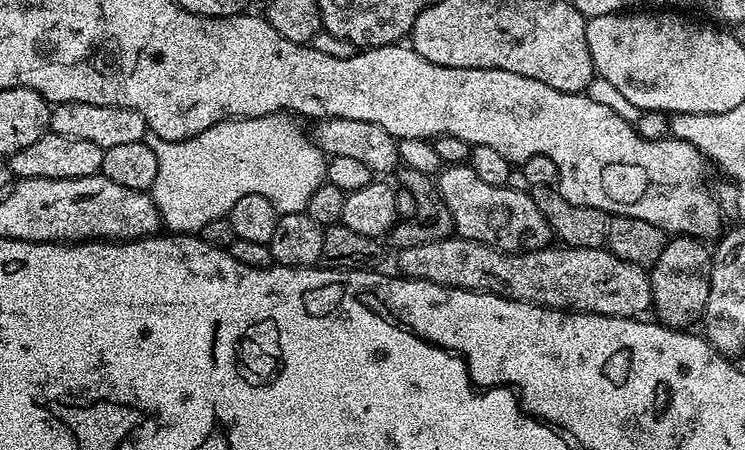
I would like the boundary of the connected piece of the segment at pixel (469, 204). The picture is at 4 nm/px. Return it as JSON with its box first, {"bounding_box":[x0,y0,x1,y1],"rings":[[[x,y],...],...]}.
{"bounding_box":[438,163,553,252],"rings":[[[467,163],[445,167],[438,176],[442,202],[452,215],[457,237],[477,240],[500,252],[536,252],[553,243],[552,227],[536,205],[535,195],[513,186],[489,186]]]}

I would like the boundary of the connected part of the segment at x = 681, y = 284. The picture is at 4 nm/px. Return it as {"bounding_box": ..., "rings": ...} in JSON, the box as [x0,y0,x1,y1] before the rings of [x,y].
{"bounding_box":[652,235,712,330],"rings":[[[673,235],[662,250],[662,258],[652,265],[652,308],[659,323],[677,330],[688,330],[704,315],[706,298],[710,298],[712,253],[697,237]]]}

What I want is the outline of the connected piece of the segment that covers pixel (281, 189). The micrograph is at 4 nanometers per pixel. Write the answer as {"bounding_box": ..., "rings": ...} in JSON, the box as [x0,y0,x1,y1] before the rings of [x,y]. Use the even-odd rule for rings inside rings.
{"bounding_box":[146,114,326,234],"rings":[[[288,114],[250,116],[224,120],[188,140],[160,140],[149,135],[146,143],[154,152],[157,162],[157,174],[150,195],[160,212],[163,227],[172,234],[199,233],[206,222],[227,217],[234,202],[246,194],[262,194],[262,198],[270,198],[280,214],[305,211],[310,194],[314,194],[314,190],[325,183],[326,157],[315,139],[309,133],[307,136],[295,122]]]}

